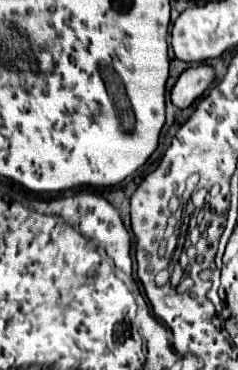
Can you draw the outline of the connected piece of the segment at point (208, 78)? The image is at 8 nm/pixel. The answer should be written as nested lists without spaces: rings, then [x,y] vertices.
[[[199,65],[199,67],[189,67],[183,71],[171,91],[171,101],[177,109],[187,109],[193,105],[195,99],[203,95],[203,91],[211,85],[213,81],[213,69]]]

